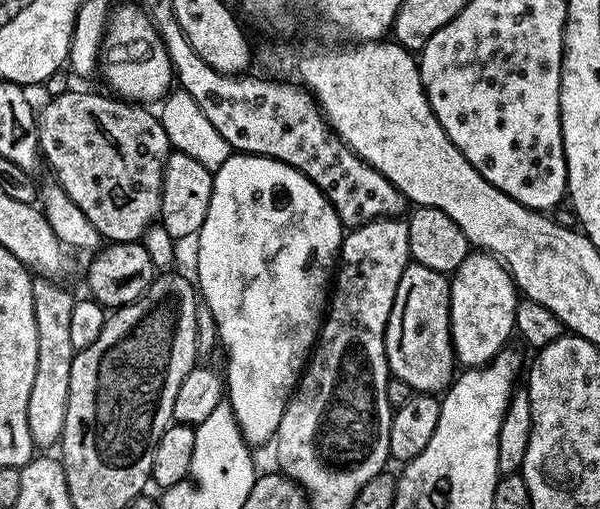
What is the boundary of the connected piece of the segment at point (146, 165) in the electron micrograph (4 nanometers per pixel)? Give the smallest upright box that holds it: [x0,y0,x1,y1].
[38,93,170,242]

